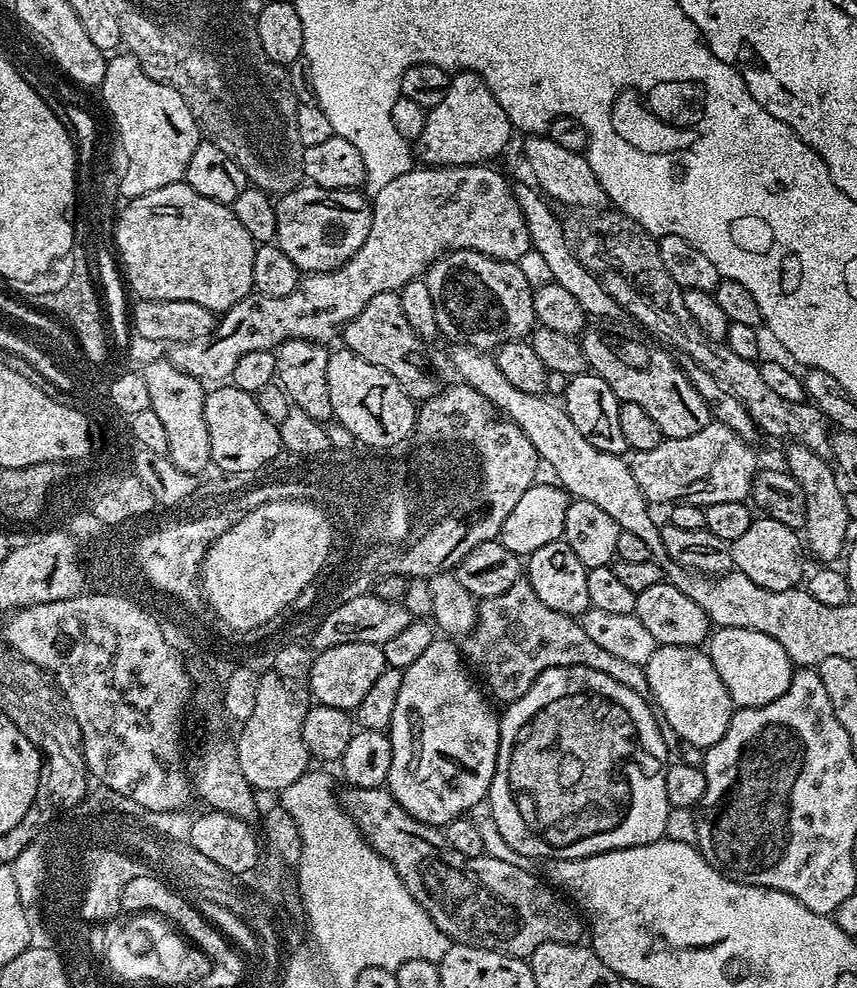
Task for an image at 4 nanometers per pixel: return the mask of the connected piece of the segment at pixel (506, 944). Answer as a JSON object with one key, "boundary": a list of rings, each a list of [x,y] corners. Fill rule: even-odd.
{"boundary":[[[345,787],[345,792],[339,793],[340,803],[344,805],[344,809],[351,816],[352,820],[359,825],[364,837],[368,839],[369,844],[379,856],[385,856],[394,866],[394,870],[402,878],[402,882],[406,886],[406,890],[410,890],[410,894],[425,908],[430,914],[430,918],[434,922],[434,926],[438,926],[438,930],[442,930],[448,935],[449,941],[458,944],[477,944],[479,948],[492,948],[495,952],[504,952],[508,956],[518,956],[521,958],[531,957],[534,950],[538,950],[538,946],[542,946],[546,942],[558,942],[559,944],[579,944],[585,939],[586,924],[582,919],[581,913],[559,891],[553,890],[539,875],[536,876],[532,870],[528,868],[519,868],[518,866],[510,866],[510,862],[498,862],[498,858],[490,855],[467,856],[466,854],[458,854],[458,850],[449,848],[447,844],[439,839],[427,840],[426,837],[420,836],[422,825],[419,820],[410,816],[406,810],[402,810],[402,806],[392,797],[392,793],[387,787],[382,788],[353,788]]]}

